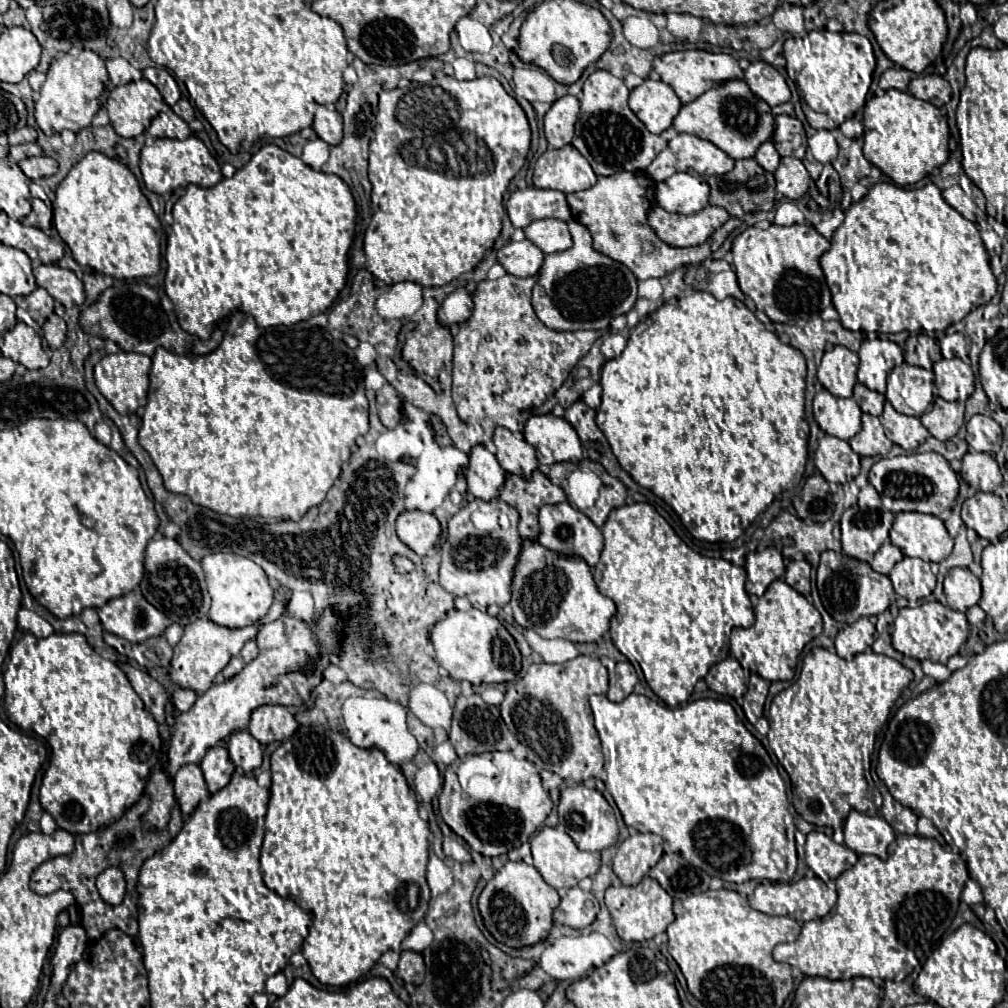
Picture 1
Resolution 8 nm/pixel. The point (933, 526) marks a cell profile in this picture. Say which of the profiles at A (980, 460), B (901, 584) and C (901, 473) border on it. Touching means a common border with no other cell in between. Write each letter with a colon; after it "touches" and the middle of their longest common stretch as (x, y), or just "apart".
A: apart
B: touches (919, 558)
C: touches (919, 512)

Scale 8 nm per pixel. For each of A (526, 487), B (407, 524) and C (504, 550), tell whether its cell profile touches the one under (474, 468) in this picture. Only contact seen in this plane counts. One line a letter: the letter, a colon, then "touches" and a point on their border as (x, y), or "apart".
A: touches (503, 485)
B: apart
C: touches (487, 500)

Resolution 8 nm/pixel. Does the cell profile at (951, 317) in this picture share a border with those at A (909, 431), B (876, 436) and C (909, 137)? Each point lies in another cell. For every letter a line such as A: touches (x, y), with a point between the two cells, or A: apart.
A: apart
B: apart
C: touches (895, 183)

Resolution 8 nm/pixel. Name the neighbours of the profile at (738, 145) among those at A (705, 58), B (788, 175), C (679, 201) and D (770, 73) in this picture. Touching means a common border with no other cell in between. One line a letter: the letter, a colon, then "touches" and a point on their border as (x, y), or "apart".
A: touches (713, 87)
B: apart
C: apart
D: touches (756, 94)

